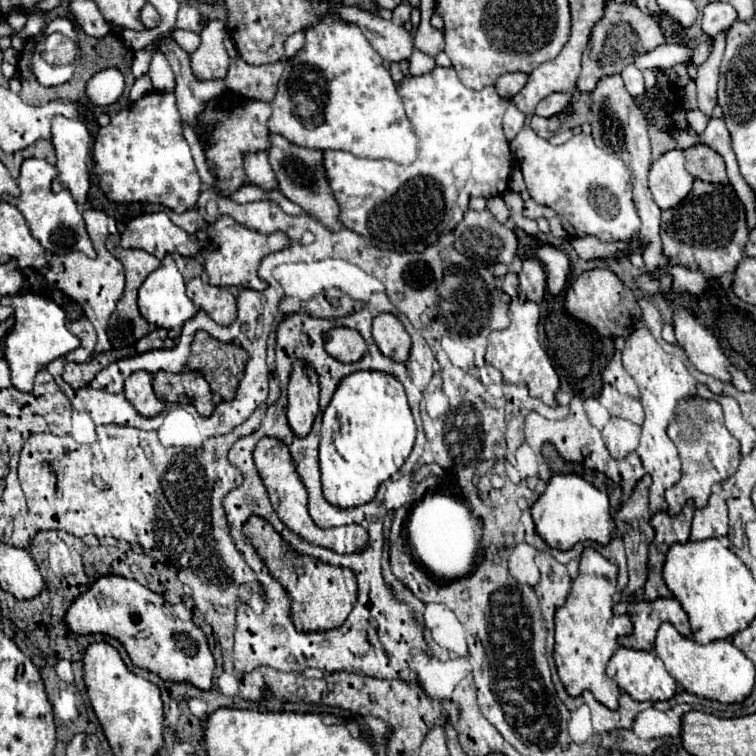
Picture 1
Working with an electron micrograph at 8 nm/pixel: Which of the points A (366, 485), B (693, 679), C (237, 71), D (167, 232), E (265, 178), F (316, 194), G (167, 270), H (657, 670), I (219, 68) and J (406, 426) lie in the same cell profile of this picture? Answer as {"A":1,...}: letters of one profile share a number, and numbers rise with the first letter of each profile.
{"A":1,"B":2,"C":3,"D":4,"E":5,"F":6,"G":7,"H":8,"I":9,"J":1}

